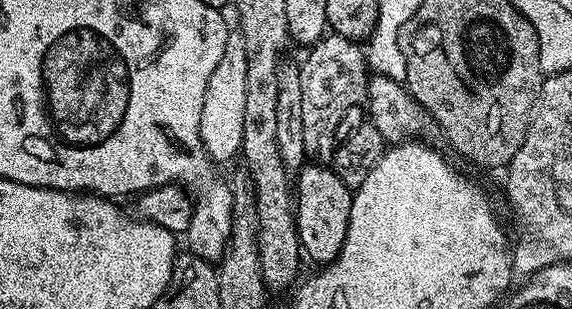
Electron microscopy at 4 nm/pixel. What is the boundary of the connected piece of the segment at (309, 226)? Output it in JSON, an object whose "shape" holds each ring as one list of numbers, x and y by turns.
{"shape":[[312,162,300,168,294,180,294,211,296,213,296,233,300,236,303,255,317,260,317,265,327,266,336,259,346,242,346,230,350,222,350,206,353,189,348,188,338,178,331,167,319,168]]}

